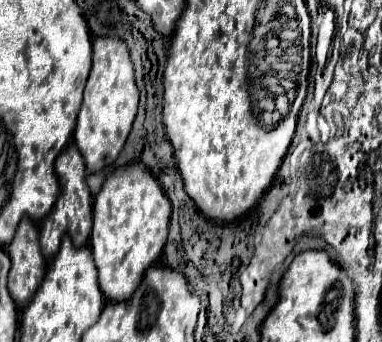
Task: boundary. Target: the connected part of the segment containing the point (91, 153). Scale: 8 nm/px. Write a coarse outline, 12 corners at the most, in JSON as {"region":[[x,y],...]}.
{"region":[[97,37],[73,133],[89,173],[137,115],[127,43]]}

